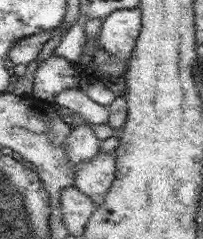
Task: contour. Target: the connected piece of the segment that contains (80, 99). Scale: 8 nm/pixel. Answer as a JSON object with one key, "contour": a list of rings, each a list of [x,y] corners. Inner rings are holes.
{"contour":[[[80,87],[60,91],[54,103],[78,113],[88,123],[107,124],[109,109],[93,101]]]}

